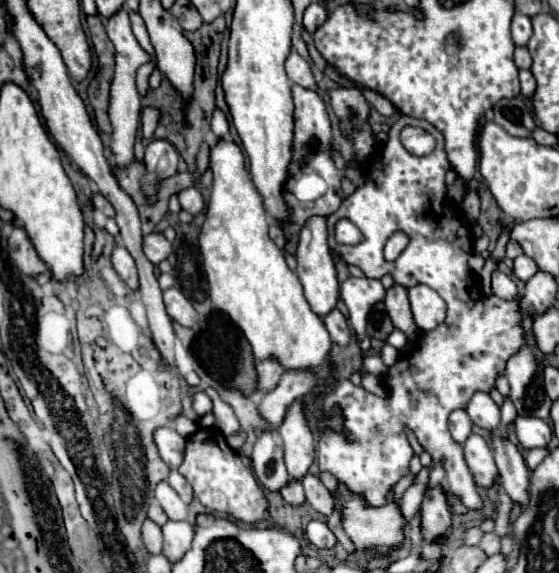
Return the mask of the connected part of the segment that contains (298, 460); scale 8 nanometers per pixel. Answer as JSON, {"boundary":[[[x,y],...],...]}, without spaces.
{"boundary":[[[301,398],[289,404],[279,426],[279,436],[285,450],[287,472],[291,478],[301,480],[315,458],[315,440],[305,416],[305,402]]]}

